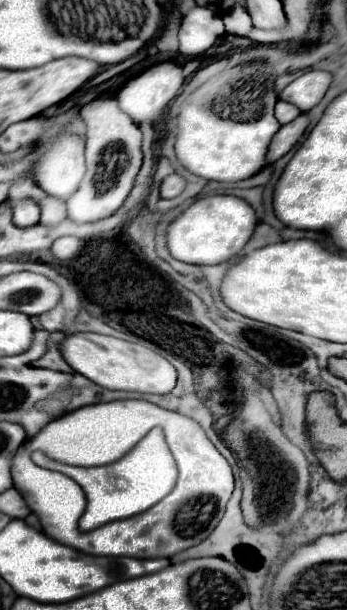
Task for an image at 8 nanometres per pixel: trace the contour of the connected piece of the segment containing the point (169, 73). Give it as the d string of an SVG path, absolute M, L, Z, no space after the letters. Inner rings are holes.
M164 61L164 63L156 63L148 69L144 69L142 73L138 73L136 77L128 79L120 91L116 93L116 99L118 99L118 107L122 111L126 111L128 115L132 115L132 121L134 123L142 123L142 121L148 121L148 123L154 123L154 121L160 121L168 103L178 95L180 87L184 83L184 75L182 75L182 67L172 63L172 61Z

